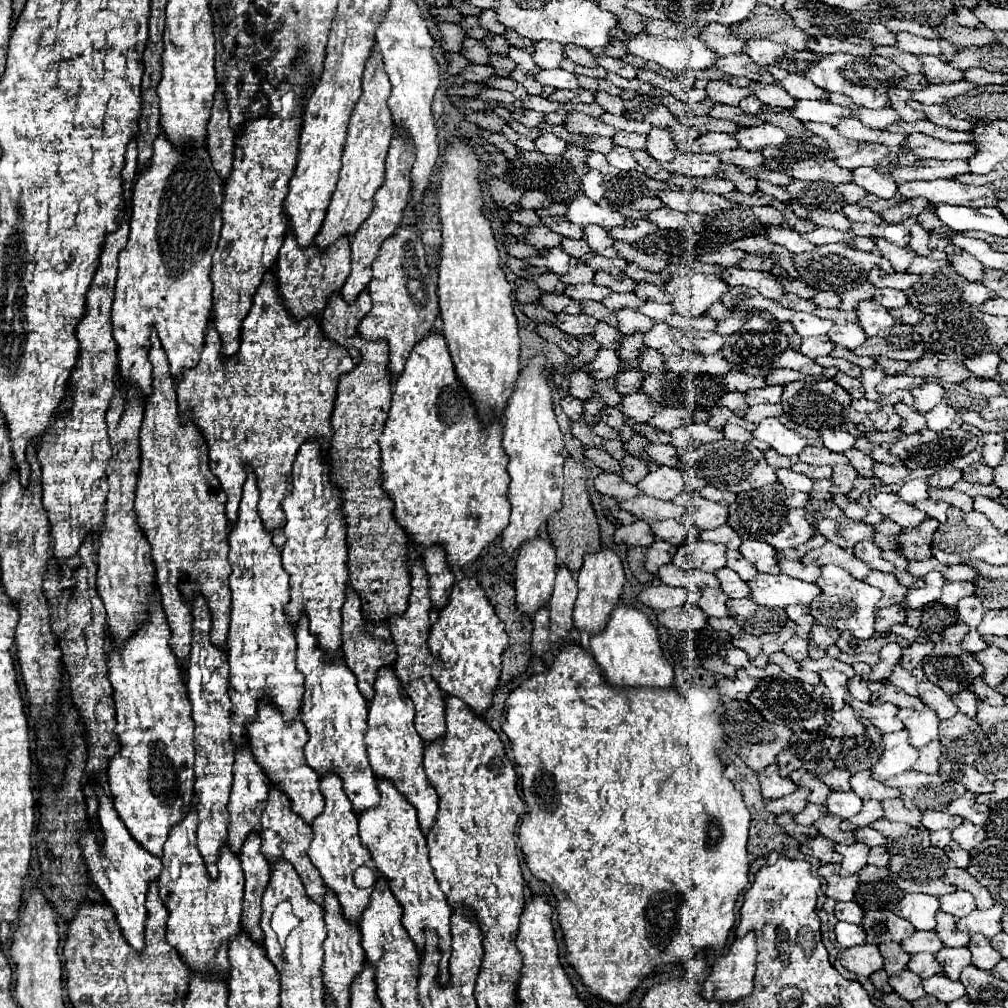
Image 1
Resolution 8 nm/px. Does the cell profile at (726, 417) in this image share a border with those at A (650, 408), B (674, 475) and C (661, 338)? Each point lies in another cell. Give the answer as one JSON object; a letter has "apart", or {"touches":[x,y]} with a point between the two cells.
{"A":"apart","B":"apart","C":"apart"}

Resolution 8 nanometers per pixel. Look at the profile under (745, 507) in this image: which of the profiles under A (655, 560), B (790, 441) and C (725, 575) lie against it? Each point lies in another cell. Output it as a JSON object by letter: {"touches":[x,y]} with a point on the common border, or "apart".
{"A":"apart","B":"apart","C":"apart"}

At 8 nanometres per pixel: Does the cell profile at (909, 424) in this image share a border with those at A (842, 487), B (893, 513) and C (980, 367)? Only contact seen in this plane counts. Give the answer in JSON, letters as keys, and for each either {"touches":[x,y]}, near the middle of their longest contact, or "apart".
{"A":"apart","B":"apart","C":"apart"}

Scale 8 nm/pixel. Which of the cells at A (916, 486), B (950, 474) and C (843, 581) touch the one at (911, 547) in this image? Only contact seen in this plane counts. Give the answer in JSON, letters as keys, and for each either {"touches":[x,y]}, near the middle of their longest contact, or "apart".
{"A":"apart","B":"apart","C":"apart"}

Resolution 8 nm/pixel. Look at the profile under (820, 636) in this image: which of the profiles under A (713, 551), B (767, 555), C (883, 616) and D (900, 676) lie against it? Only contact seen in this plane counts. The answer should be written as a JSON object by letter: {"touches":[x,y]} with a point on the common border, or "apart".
{"A":"apart","B":"apart","C":"apart","D":"apart"}

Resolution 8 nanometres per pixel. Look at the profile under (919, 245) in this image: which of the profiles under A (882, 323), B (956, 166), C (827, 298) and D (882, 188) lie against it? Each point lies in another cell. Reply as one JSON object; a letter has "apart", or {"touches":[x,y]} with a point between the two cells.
{"A":"apart","B":"apart","C":"apart","D":"apart"}

